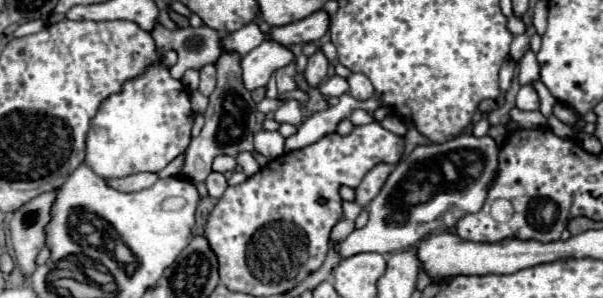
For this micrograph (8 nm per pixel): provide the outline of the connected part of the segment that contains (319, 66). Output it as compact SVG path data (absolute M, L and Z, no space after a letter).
M317 50L311 58L309 64L305 68L305 78L309 84L321 84L321 80L327 76L327 68L329 68L329 60L325 58L325 54L321 50Z

